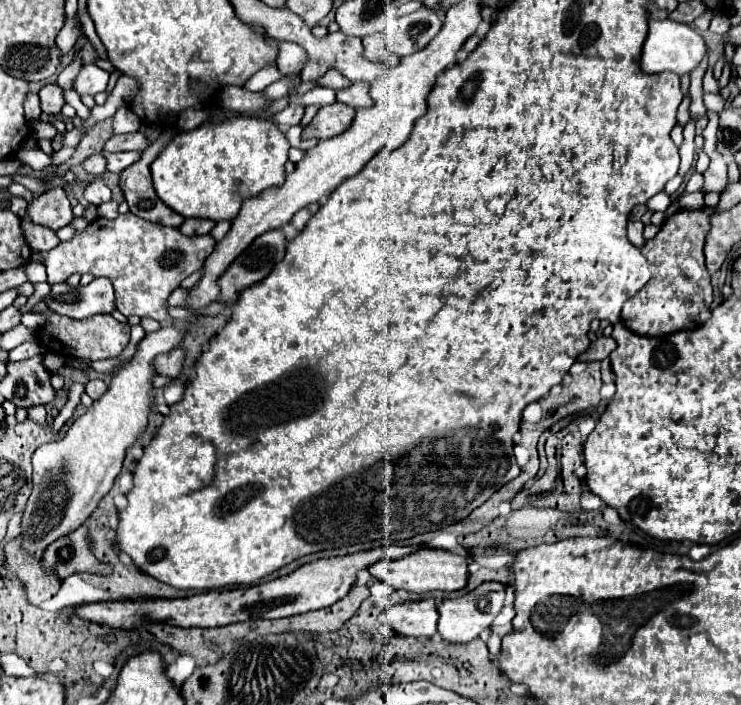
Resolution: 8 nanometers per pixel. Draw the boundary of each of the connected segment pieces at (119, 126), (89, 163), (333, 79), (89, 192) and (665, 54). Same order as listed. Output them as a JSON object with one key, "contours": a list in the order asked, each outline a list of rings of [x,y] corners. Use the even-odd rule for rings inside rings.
{"contours":[[[[120,107],[114,115],[114,133],[130,133],[138,129],[140,129],[140,119],[128,107]]],[[[98,153],[98,155],[90,155],[84,163],[82,163],[82,167],[84,167],[84,171],[86,173],[90,173],[90,175],[100,175],[100,173],[104,173],[106,171],[106,157],[102,155],[102,153]]],[[[330,69],[326,75],[322,75],[318,79],[318,83],[322,87],[330,87],[330,89],[344,89],[344,87],[350,87],[350,81],[346,77],[342,77],[340,73],[336,73],[334,69]]],[[[96,177],[92,183],[86,185],[86,189],[84,189],[84,199],[86,199],[88,203],[92,203],[92,205],[100,205],[100,203],[104,203],[104,201],[110,201],[110,189],[108,189],[108,185],[104,183],[102,177]]],[[[672,19],[648,21],[648,35],[642,45],[642,59],[640,59],[640,69],[644,73],[674,71],[678,75],[686,75],[686,73],[692,73],[692,69],[702,61],[704,55],[708,55],[708,47],[692,27],[684,23],[676,23]]]]}

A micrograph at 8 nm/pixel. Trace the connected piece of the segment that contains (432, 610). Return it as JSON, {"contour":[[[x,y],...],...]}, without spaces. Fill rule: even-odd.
{"contour":[[[422,599],[414,603],[400,603],[386,609],[388,625],[396,635],[430,639],[436,635],[438,611],[434,599]]]}

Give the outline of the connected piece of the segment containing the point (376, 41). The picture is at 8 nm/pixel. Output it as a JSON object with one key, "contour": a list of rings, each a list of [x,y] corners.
{"contour":[[[374,33],[374,35],[366,35],[362,37],[362,45],[364,45],[364,57],[370,59],[370,61],[380,61],[380,63],[386,63],[390,67],[398,65],[398,57],[392,55],[388,49],[386,49],[386,43],[384,39],[380,37],[380,33]]]}

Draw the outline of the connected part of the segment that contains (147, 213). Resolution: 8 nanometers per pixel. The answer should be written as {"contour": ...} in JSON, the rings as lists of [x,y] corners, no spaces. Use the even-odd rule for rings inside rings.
{"contour":[[[172,131],[160,133],[160,137],[142,153],[142,159],[120,173],[120,189],[130,205],[130,213],[154,223],[168,225],[168,227],[180,227],[184,217],[174,213],[170,207],[166,207],[158,199],[156,191],[152,189],[152,179],[150,179],[152,161],[158,157],[164,145],[170,143],[172,137],[174,137]]]}

